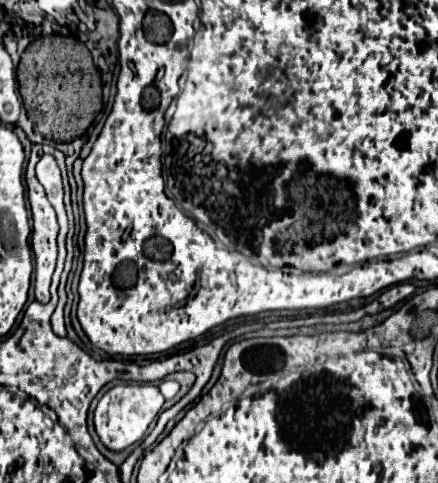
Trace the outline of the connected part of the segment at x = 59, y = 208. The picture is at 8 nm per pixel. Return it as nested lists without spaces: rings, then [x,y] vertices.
[[[44,154],[40,158],[40,162],[36,164],[36,176],[40,180],[40,184],[46,190],[46,196],[50,200],[50,204],[56,210],[58,216],[58,224],[60,224],[60,232],[58,232],[58,264],[64,262],[64,204],[62,204],[62,178],[60,178],[60,170],[56,166],[54,156]]]

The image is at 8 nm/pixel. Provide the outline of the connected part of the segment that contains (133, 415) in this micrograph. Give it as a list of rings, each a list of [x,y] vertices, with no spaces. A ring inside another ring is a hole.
[[[124,382],[110,388],[98,402],[94,410],[94,426],[96,434],[100,436],[102,444],[108,450],[120,452],[128,446],[140,442],[150,426],[150,422],[158,416],[160,408],[164,404],[164,396],[160,394],[158,386],[151,382]]]

